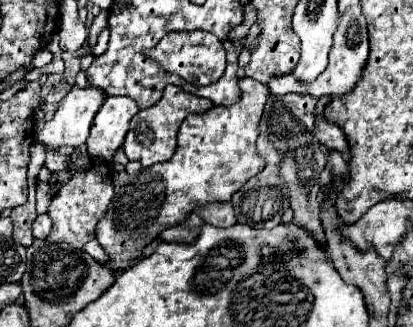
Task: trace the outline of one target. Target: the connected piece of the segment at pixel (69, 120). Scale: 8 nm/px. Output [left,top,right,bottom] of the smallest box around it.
[35,85,105,153]

